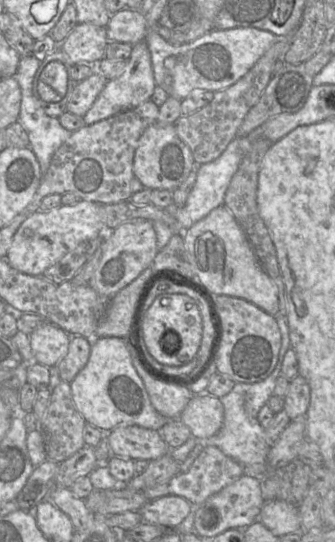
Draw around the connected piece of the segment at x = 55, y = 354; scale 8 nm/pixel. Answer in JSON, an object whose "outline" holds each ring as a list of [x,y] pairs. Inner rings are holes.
{"outline":[[[47,321],[30,333],[30,343],[35,361],[47,367],[57,366],[67,354],[71,335]]]}

